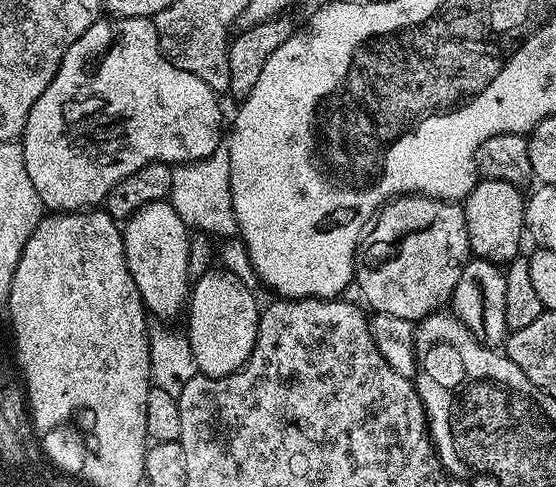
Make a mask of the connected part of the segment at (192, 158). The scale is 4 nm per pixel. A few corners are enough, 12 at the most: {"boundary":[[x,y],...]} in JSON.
{"boundary":[[147,17],[96,21],[20,143],[44,208],[218,149]]}

